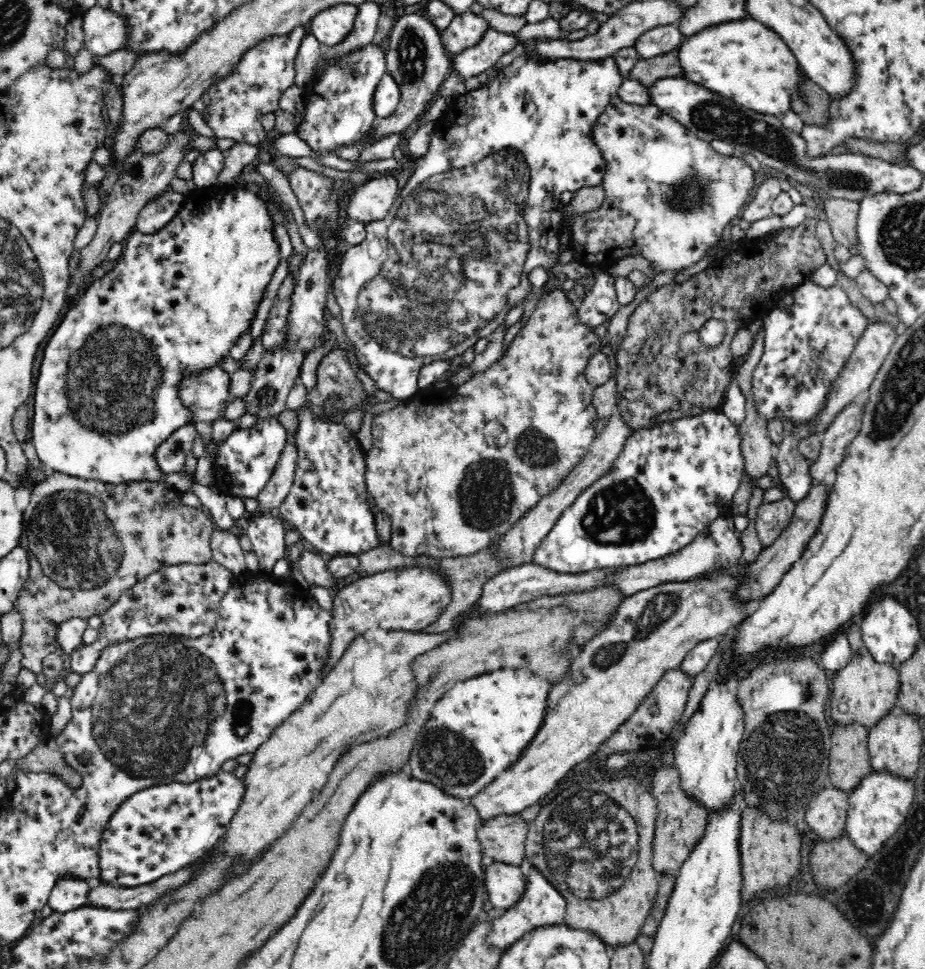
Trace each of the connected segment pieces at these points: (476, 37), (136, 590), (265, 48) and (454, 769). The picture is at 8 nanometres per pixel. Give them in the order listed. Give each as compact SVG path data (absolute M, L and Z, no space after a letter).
M472 12L456 15L450 20L450 24L440 31L440 39L446 55L452 60L464 50L478 44L487 26L488 23L484 18L475 16Z
M213 560L203 565L186 563L154 571L132 588L126 588L122 596L99 616L97 638L89 644L82 643L70 654L71 672L83 675L90 672L102 650L112 644L158 634L198 638L212 632L219 617L221 600L229 592L234 577L230 567L216 564Z
M300 24L284 36L268 36L260 40L242 54L230 72L210 84L197 106L215 139L232 138L238 143L263 145L266 131L261 124L262 116L279 110L283 95L295 88L294 58L307 30L308 25Z
M496 670L462 680L446 692L413 744L408 764L409 776L420 782L429 782L452 798L472 798L485 784L498 776L528 746L540 730L547 707L550 684L527 670Z

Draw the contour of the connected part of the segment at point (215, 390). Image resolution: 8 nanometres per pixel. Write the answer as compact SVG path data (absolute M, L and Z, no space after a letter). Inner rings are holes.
M212 368L200 376L192 376L178 384L184 405L194 409L194 422L222 419L232 398L232 373Z

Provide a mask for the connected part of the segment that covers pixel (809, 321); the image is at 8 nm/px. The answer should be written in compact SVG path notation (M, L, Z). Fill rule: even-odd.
M809 281L795 288L792 295L794 302L789 315L785 308L774 306L762 320L765 329L764 351L753 372L752 391L760 413L768 422L772 417L783 420L790 416L795 425L802 421L809 423L823 405L829 382L838 374L861 332L868 326L868 318L852 306L839 284L824 289Z

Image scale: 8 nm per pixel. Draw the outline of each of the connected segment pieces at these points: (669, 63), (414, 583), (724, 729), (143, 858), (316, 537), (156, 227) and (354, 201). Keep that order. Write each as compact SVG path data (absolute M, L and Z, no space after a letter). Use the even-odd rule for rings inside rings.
M674 48L667 54L652 57L648 60L639 58L630 78L642 81L642 84L650 86L658 79L684 77L684 67L680 65L679 55L679 48Z
M400 568L358 578L351 585L336 592L336 596L332 598L332 618L328 621L328 654L321 674L325 675L332 670L348 644L365 630L378 627L388 632L421 631L435 622L451 600L452 586L429 568Z
M713 682L683 728L672 747L682 788L702 801L708 810L717 809L733 795L737 786L737 752L745 732L744 707L738 693L729 692L722 682Z
M223 771L190 784L162 784L136 792L114 812L102 834L100 881L142 886L186 867L220 840L243 792L241 780Z
M298 408L300 424L295 436L298 464L290 493L280 504L276 515L284 523L297 528L312 550L331 557L364 555L374 548L390 546L377 531L375 514L368 504L366 485L366 452L358 444L356 433L344 423L332 424L320 420L303 408Z
M172 190L160 194L140 210L135 230L142 234L154 234L162 230L178 214L185 197Z
M374 175L354 190L346 206L346 221L368 224L382 220L398 196L398 181L394 176Z

